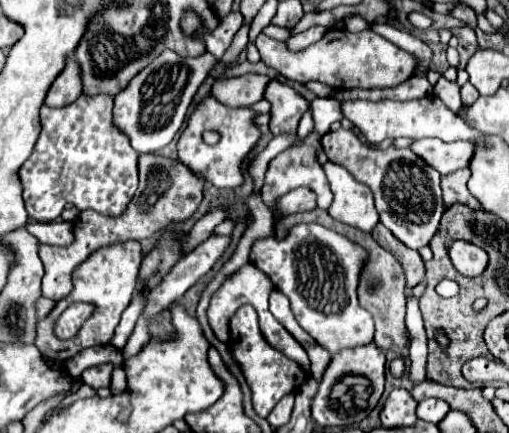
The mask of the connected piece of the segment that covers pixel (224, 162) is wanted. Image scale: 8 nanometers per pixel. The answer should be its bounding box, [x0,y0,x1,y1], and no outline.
[178,95,260,189]

